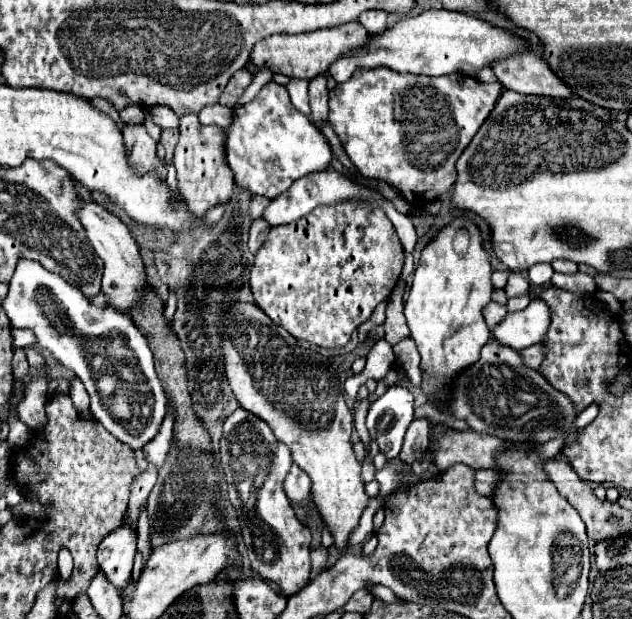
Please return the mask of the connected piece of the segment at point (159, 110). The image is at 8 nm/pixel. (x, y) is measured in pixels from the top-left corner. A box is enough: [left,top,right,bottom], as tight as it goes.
[143,105,179,129]

